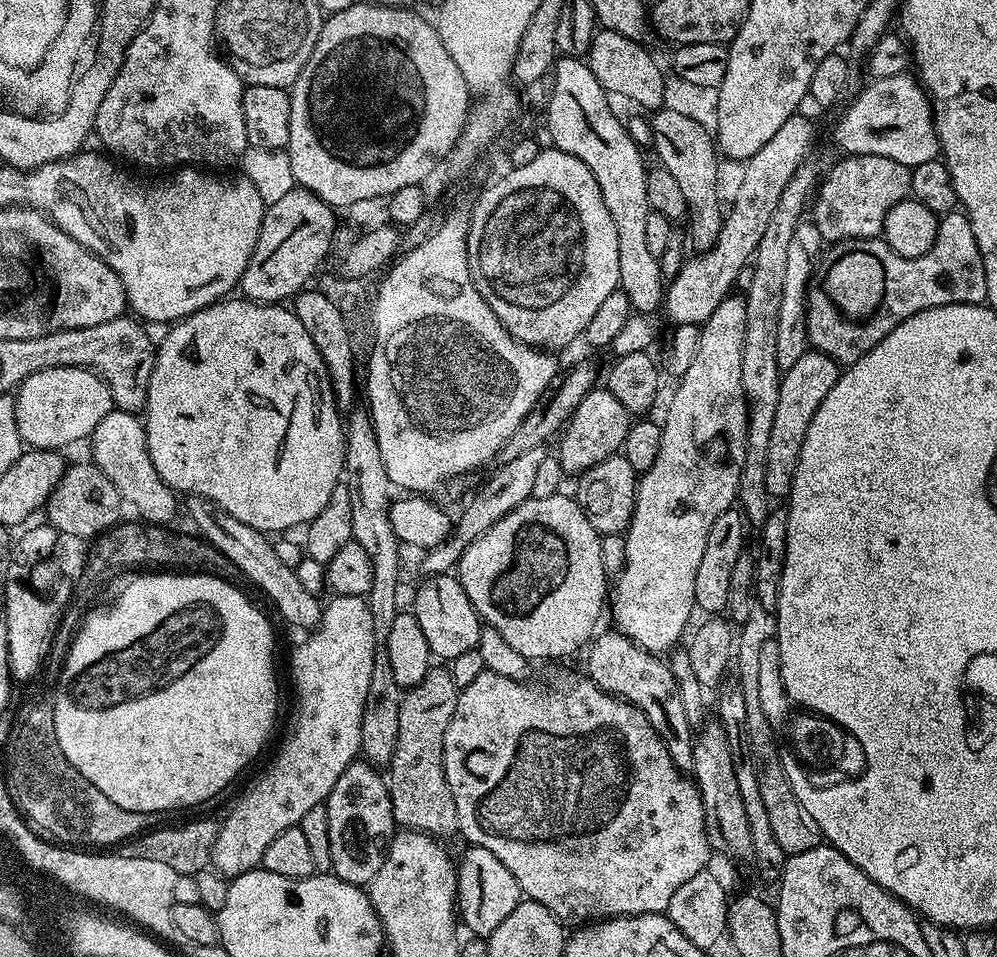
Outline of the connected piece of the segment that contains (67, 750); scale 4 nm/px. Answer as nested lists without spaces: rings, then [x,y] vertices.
[[[157,574],[153,579],[144,579],[113,613],[97,617],[91,626],[77,627],[67,645],[68,657],[56,680],[56,693],[50,699],[62,754],[66,754],[73,766],[91,784],[98,786],[110,802],[118,802],[118,806],[135,812],[168,814],[171,808],[192,808],[214,799],[263,750],[276,720],[276,668],[272,665],[272,628],[267,618],[236,589],[235,583],[216,576],[166,575],[170,576]]]

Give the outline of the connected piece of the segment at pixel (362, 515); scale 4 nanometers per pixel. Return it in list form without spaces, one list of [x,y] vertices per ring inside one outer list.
[[[367,407],[351,409],[345,422],[344,483],[350,490],[351,532],[366,554],[371,558],[371,589],[367,594],[368,609],[373,619],[374,670],[370,672],[370,687],[366,694],[365,708],[400,708],[403,691],[397,686],[390,656],[386,653],[386,639],[390,636],[391,623],[400,609],[396,604],[396,590],[400,583],[399,540],[390,526],[389,512],[392,503],[403,497],[404,491],[386,474],[385,463],[378,447],[377,432],[373,428],[371,413]]]

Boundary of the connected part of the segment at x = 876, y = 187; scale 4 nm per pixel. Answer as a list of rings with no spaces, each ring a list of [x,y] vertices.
[[[845,155],[843,159],[841,164],[829,170],[825,180],[823,177],[819,181],[818,195],[814,200],[814,223],[828,242],[879,237],[884,231],[888,211],[898,206],[898,202],[909,199],[911,171],[902,162],[894,162],[894,158]]]

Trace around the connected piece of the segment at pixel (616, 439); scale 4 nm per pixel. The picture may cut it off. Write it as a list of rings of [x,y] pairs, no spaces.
[[[597,386],[593,388],[586,398],[582,398],[578,410],[568,419],[564,425],[564,431],[559,437],[560,465],[565,474],[579,474],[590,470],[590,466],[598,466],[608,456],[617,455],[624,447],[624,439],[628,433],[630,414],[614,398],[614,394],[609,392],[607,387]]]

